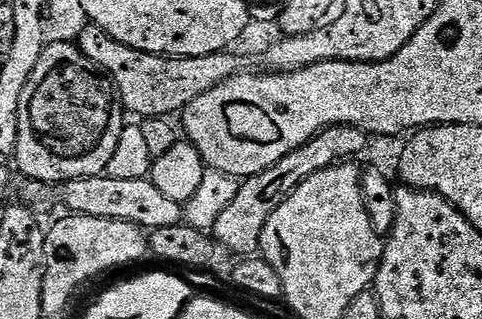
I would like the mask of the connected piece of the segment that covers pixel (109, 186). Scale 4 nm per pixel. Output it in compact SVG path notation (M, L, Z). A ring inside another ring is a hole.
M105 175L65 182L61 186L62 201L71 214L92 215L100 219L120 219L141 229L153 231L160 227L181 225L184 221L183 202L167 199L148 179L112 179Z

